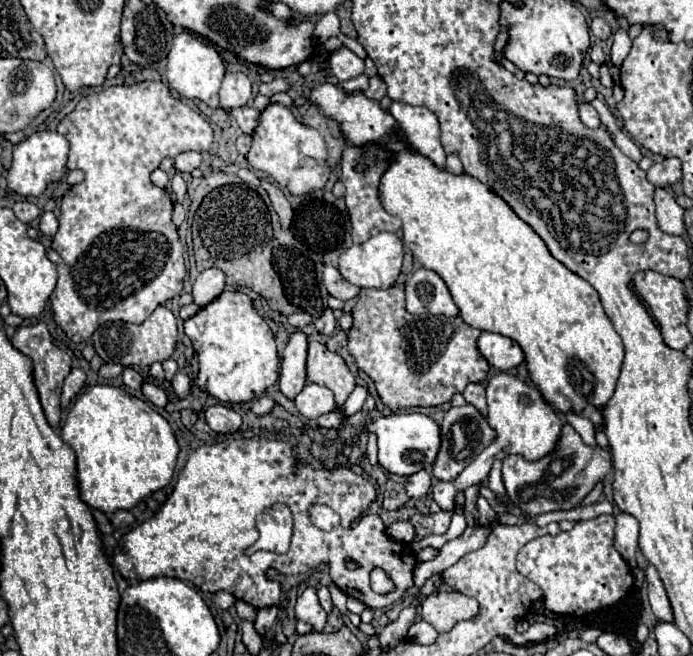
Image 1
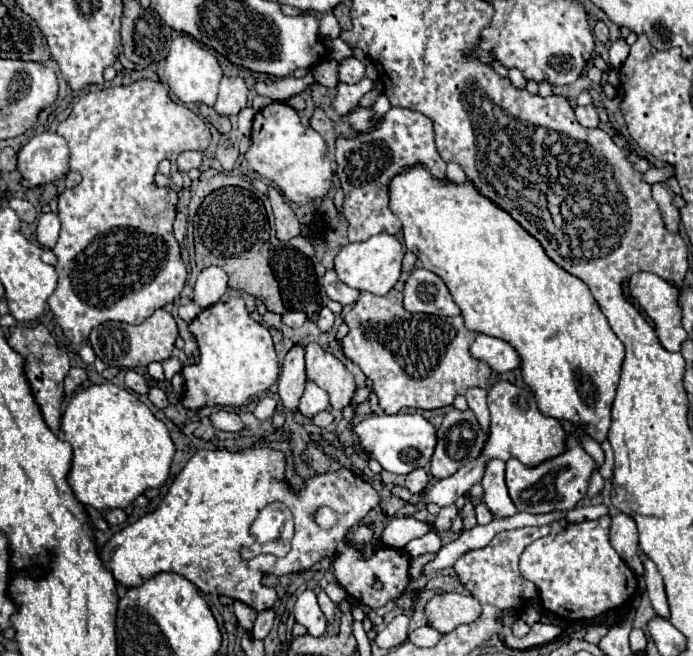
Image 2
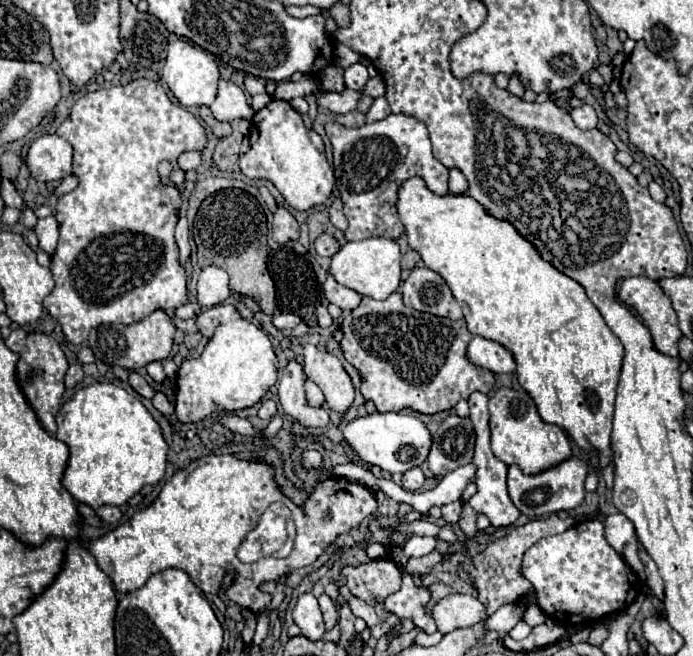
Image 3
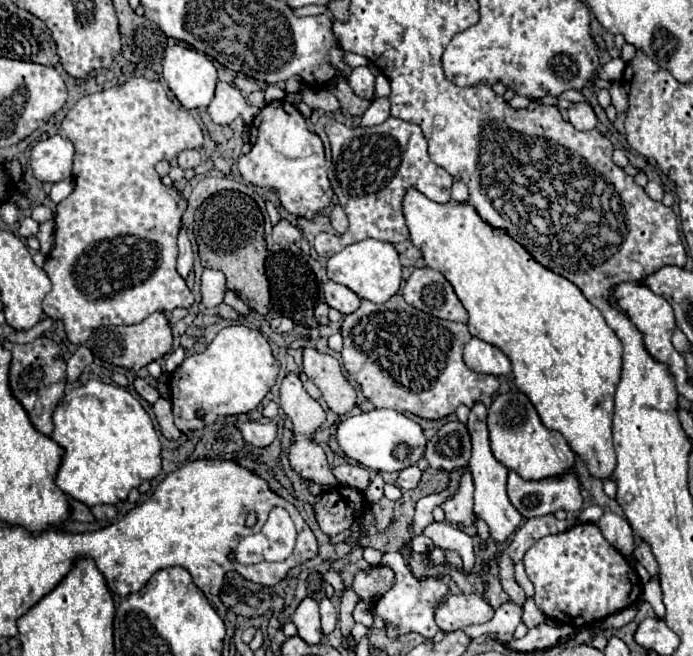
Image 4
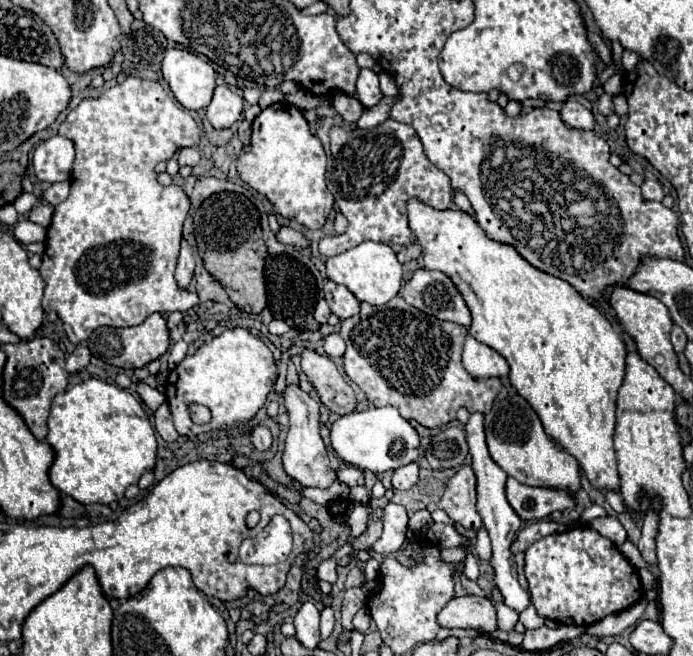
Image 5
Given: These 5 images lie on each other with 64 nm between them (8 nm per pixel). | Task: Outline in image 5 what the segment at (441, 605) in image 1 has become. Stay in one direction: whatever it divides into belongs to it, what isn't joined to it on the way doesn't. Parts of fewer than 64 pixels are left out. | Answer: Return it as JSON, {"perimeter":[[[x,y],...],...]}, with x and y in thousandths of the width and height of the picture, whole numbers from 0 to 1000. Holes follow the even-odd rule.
{"perimeter":[[[658,909],[632,936],[638,957],[696,957],[698,963],[716,960],[716,930],[704,912]]]}

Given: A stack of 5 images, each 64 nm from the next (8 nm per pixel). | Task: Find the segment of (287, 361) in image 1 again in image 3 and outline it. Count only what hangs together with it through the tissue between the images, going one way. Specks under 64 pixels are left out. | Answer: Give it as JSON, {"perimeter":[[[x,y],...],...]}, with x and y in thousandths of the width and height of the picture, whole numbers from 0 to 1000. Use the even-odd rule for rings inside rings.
{"perimeter":[[[418,549],[401,579],[401,604],[410,628],[436,649],[470,649],[476,643],[468,622],[447,622],[439,601],[439,564],[430,549]]]}

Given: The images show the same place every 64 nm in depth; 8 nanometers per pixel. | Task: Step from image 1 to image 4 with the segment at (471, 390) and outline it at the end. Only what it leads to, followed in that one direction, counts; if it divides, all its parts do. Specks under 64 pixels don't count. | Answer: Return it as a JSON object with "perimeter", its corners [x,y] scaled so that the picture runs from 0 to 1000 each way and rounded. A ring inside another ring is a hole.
{"perimeter":[[[687,613],[681,622],[678,622],[678,634],[675,634],[675,655],[678,655],[678,665],[681,665],[681,698],[675,704],[675,716],[684,729],[684,741],[687,741],[687,750],[684,750],[684,780],[690,790],[701,793],[701,799],[707,802],[707,817],[713,826],[724,829],[750,799],[753,799],[753,787],[750,780],[739,771],[739,765],[733,762],[733,753],[730,753],[730,726],[733,726],[733,713],[727,707],[722,707],[713,695],[710,695],[710,686],[707,686],[707,674],[704,674],[704,652],[701,652],[701,631],[704,631],[704,622],[693,613]]]}

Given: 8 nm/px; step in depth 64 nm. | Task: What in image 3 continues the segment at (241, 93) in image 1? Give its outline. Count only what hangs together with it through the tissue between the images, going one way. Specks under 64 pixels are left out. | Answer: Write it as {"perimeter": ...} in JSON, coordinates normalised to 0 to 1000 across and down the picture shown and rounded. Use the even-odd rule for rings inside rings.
{"perimeter":[[[317,122],[315,146],[312,146],[309,159],[303,162],[303,168],[312,177],[312,183],[320,183],[320,186],[349,180],[352,168],[358,168],[352,134],[338,128],[335,122]]]}

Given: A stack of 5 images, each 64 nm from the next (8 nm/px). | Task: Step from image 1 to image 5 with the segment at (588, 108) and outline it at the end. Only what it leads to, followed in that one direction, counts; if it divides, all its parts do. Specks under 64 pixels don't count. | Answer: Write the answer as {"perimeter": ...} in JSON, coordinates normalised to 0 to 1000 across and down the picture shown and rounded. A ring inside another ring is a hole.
{"perimeter":[[[825,152],[814,155],[808,177],[825,195],[834,195],[834,198],[854,198],[857,195],[857,174],[834,155],[825,155]]]}

